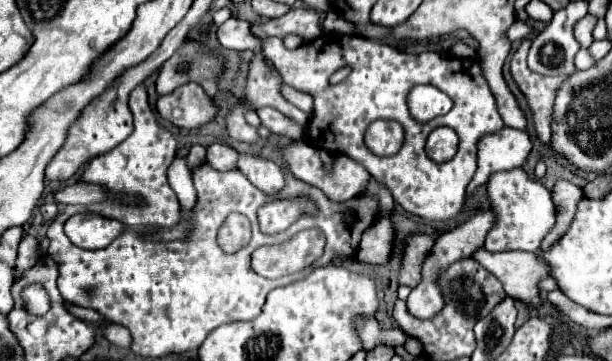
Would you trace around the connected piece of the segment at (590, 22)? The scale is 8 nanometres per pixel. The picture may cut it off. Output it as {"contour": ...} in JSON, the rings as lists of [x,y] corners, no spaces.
{"contour":[[[586,16],[586,18],[582,18],[582,22],[578,22],[574,34],[576,34],[578,42],[582,44],[582,48],[590,48],[590,44],[594,42],[594,38],[592,38],[594,24],[596,24],[596,18],[592,18],[592,16]]]}

